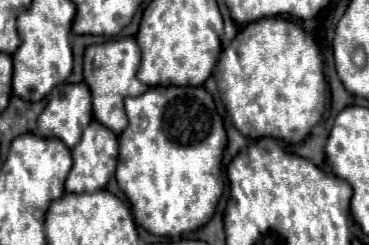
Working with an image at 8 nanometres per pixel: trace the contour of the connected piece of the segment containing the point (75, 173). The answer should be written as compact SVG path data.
M91 120L89 126L83 130L83 136L79 144L71 150L73 154L73 168L65 180L67 192L91 192L101 190L107 186L109 178L115 174L117 166L117 134L99 124L97 120Z

